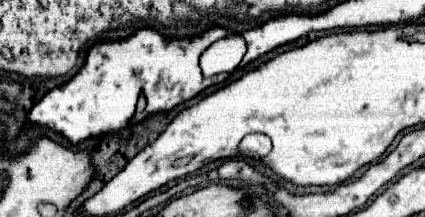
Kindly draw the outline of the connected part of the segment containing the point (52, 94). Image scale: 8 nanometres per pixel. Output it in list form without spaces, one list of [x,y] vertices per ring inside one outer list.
[[[144,28],[126,40],[96,44],[90,48],[80,72],[64,86],[50,90],[30,110],[26,122],[30,126],[54,130],[70,144],[78,144],[88,138],[116,134],[120,128],[130,128],[154,114],[168,112],[208,86],[226,80],[226,74],[210,78],[202,76],[198,64],[206,44],[216,42],[216,38],[222,38],[224,34],[226,30],[212,28],[192,40],[168,40],[150,28]]]

